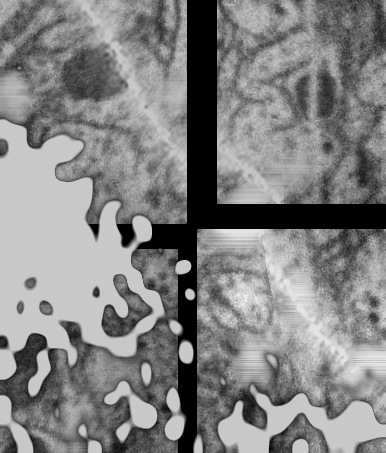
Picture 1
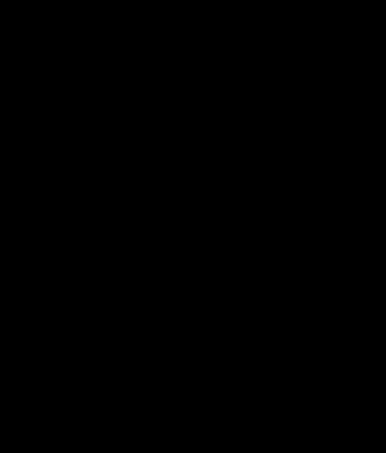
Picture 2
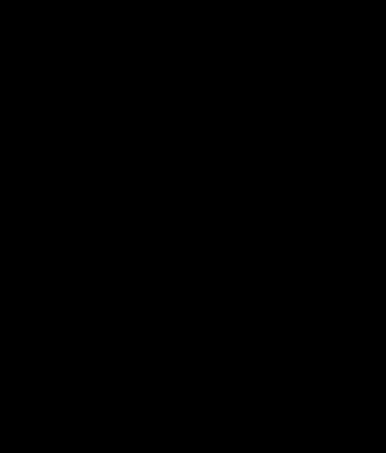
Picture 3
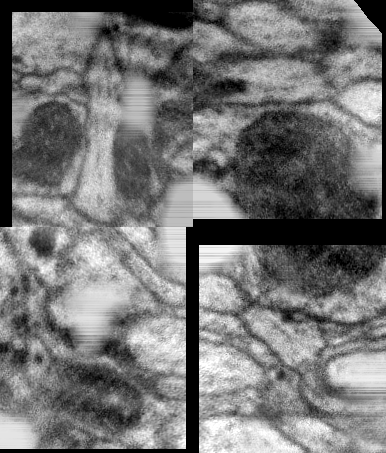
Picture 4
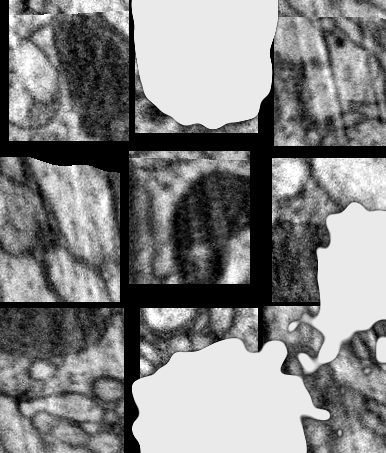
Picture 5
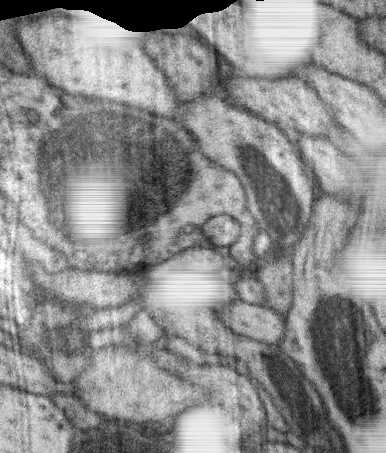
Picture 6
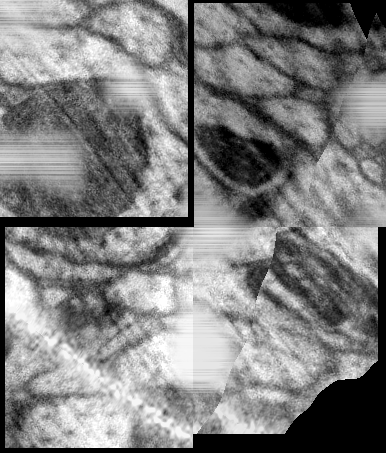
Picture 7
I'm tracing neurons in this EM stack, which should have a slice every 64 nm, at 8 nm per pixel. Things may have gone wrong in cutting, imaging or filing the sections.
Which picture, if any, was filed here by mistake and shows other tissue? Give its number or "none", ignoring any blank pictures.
1

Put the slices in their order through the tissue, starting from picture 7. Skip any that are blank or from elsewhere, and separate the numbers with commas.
7, 6, 5, 4

